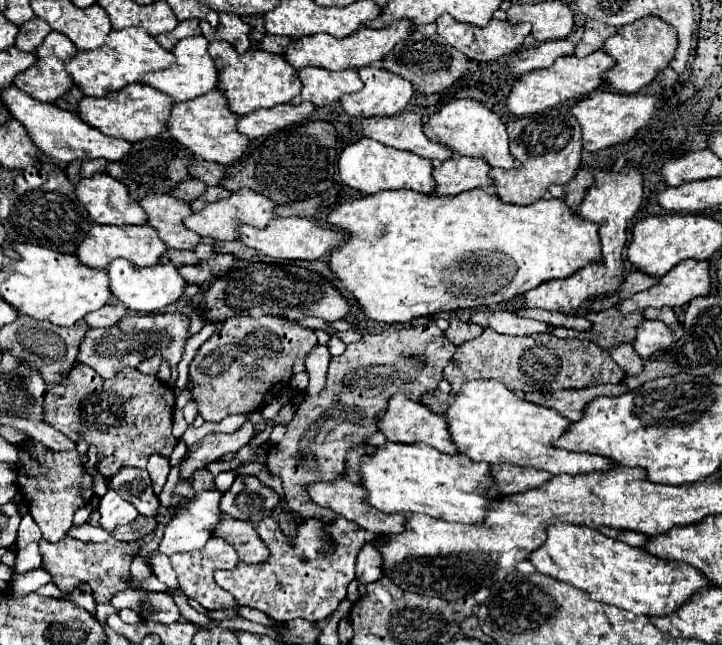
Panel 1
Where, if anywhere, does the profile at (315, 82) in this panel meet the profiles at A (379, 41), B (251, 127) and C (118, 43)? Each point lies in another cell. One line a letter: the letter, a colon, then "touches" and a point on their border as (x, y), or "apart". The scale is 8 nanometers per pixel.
A: touches (327, 68)
B: touches (309, 102)
C: apart

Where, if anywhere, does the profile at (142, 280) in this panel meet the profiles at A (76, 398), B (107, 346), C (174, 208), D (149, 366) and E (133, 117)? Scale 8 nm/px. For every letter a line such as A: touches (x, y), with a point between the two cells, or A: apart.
A: apart
B: touches (155, 312)
C: apart
D: apart
E: apart

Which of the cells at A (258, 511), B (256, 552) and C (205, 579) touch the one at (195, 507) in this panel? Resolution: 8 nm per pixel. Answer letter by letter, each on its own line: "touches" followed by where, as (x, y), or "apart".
A: touches (219, 505)
B: touches (216, 525)
C: touches (192, 550)

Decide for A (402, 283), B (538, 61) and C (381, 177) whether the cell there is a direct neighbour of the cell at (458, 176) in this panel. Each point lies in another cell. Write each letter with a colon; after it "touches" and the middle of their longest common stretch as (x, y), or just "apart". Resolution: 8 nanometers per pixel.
A: touches (463, 191)
B: apart
C: touches (434, 180)

